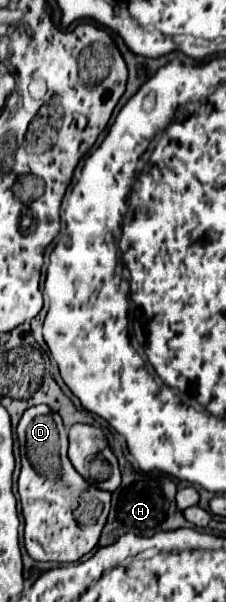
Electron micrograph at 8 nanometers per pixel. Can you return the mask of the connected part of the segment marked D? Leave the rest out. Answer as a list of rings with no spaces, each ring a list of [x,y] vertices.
[[[49,405],[29,407],[17,425],[21,475],[19,499],[25,519],[25,549],[35,561],[75,563],[99,541],[111,493],[89,485],[67,459],[67,429]]]

